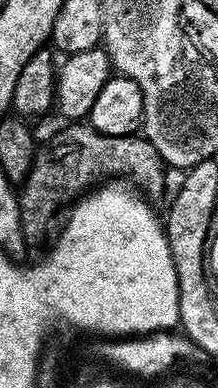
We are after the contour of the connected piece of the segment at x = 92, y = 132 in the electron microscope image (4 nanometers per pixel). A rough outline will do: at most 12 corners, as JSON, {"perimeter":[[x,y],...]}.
{"perimeter":[[89,124],[55,136],[21,187],[23,227],[131,174],[150,200],[167,167],[146,137]]}

